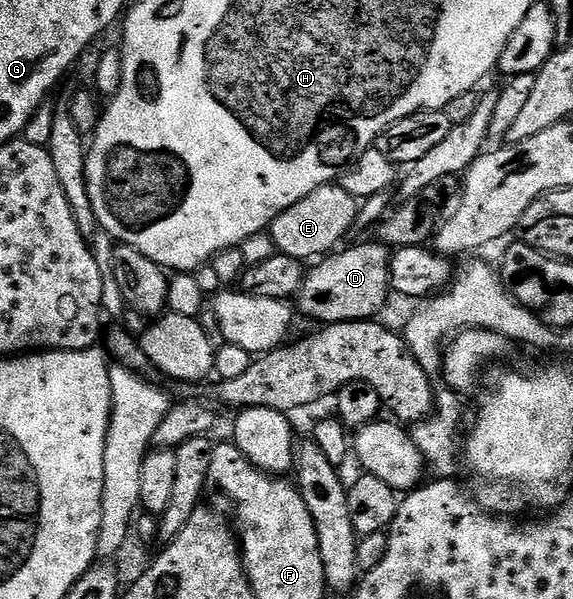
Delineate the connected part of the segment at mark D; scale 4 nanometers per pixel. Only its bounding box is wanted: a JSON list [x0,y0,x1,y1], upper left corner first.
[295,239,391,326]

